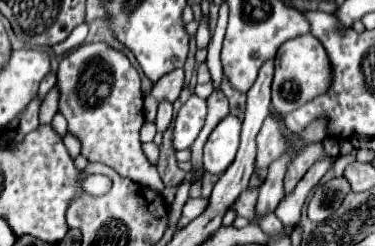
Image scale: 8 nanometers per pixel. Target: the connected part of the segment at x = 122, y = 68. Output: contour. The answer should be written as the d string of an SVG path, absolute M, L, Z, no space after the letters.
M85 43L71 53L67 53L57 69L57 91L59 91L59 113L67 119L67 133L81 141L81 155L89 163L103 163L115 169L121 177L129 177L135 183L141 183L153 191L163 191L165 185L157 173L157 169L147 161L141 151L139 129L145 123L143 117L143 93L141 93L141 77L131 67L129 59L115 51L105 43Z

